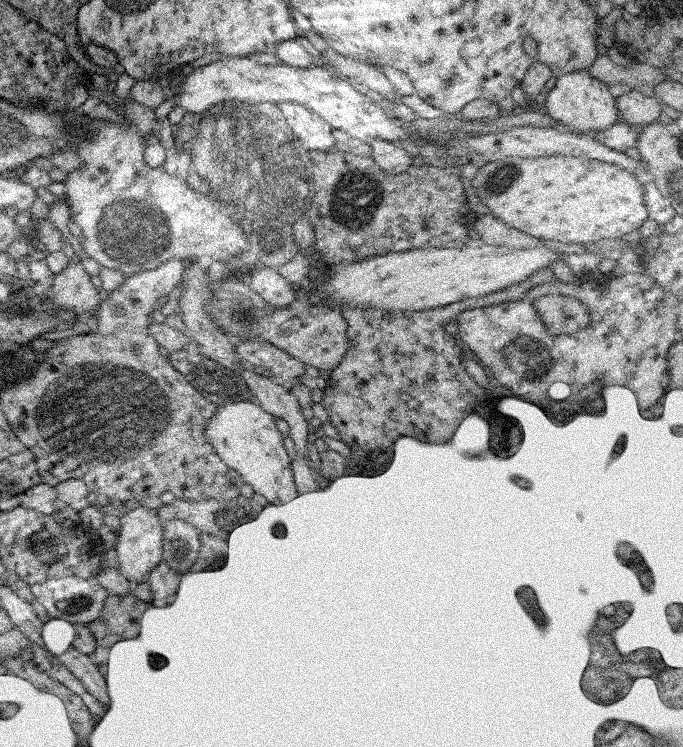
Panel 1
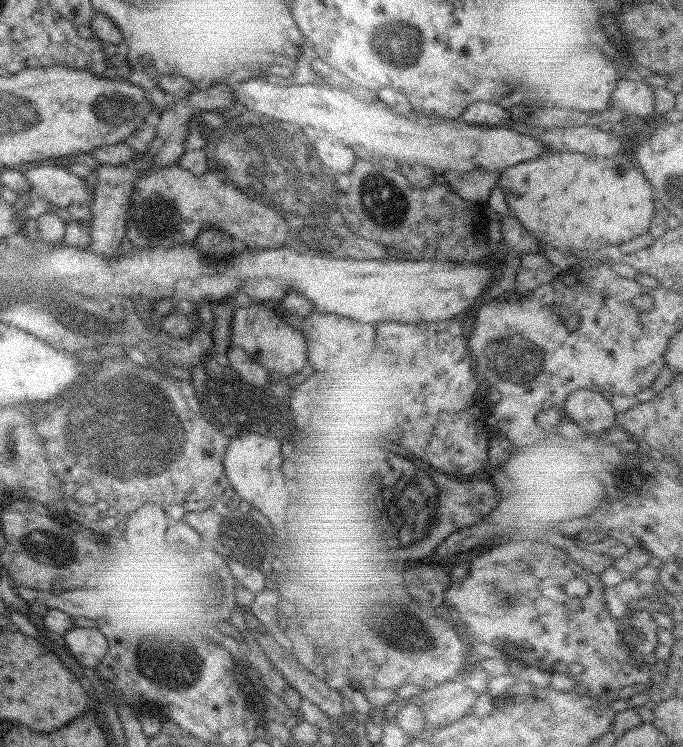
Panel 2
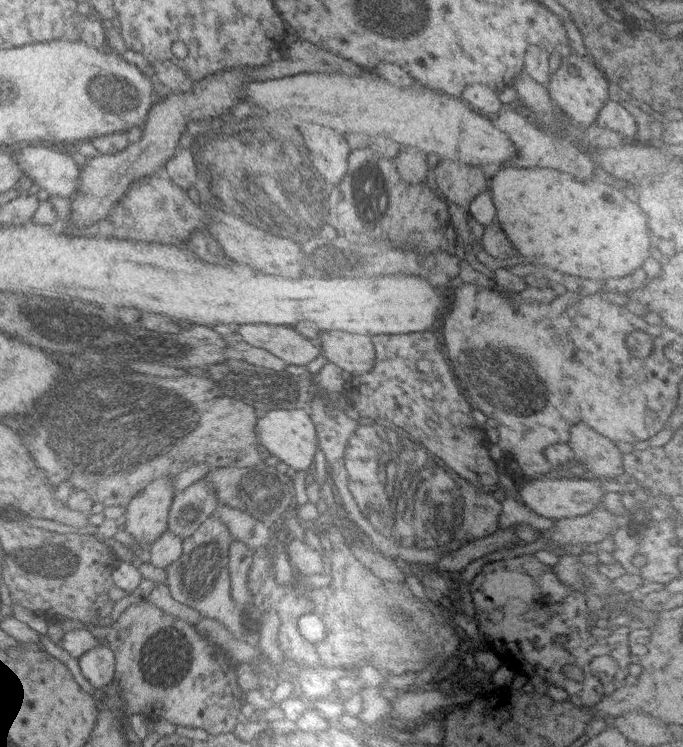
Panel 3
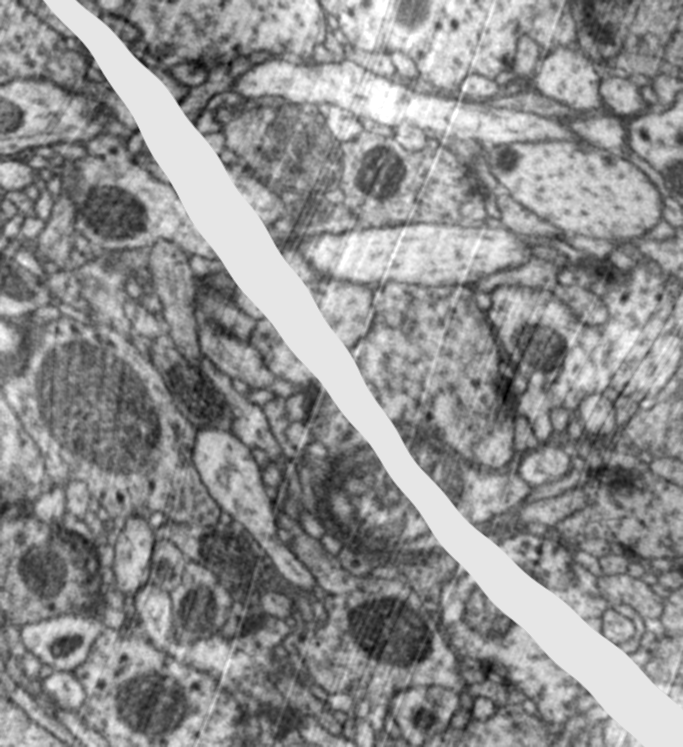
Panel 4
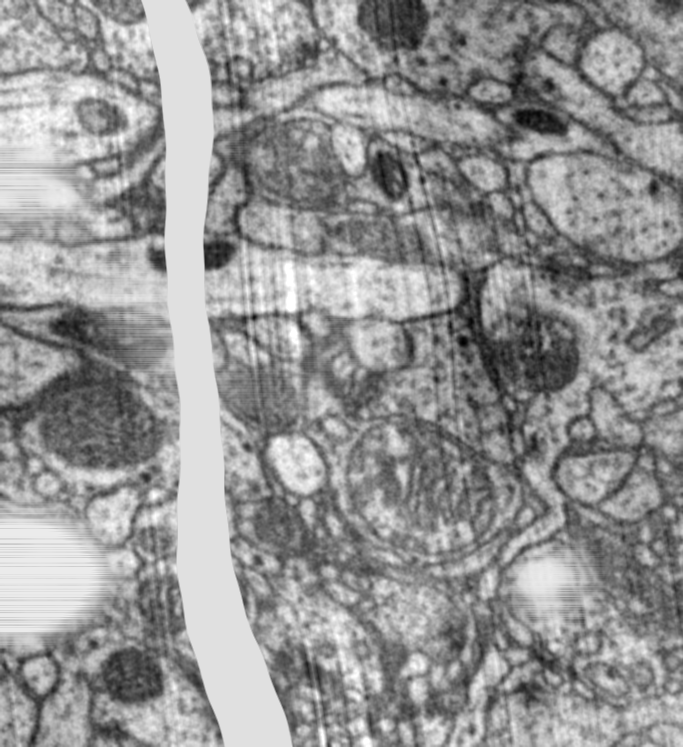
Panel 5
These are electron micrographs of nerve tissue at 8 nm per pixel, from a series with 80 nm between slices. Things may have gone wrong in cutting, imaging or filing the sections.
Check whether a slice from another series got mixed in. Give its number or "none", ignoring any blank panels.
none

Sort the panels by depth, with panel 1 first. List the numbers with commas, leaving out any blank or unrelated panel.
1, 4, 2, 3, 5

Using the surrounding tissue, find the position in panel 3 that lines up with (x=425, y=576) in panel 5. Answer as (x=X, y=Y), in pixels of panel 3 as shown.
(x=394, y=572)

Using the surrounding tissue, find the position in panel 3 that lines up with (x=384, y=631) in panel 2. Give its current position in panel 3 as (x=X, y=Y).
(x=388, y=619)

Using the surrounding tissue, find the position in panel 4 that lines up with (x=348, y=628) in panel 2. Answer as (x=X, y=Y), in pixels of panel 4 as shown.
(x=344, y=636)

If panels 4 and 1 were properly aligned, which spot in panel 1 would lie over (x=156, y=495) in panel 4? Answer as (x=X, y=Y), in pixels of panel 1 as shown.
(x=167, y=475)

